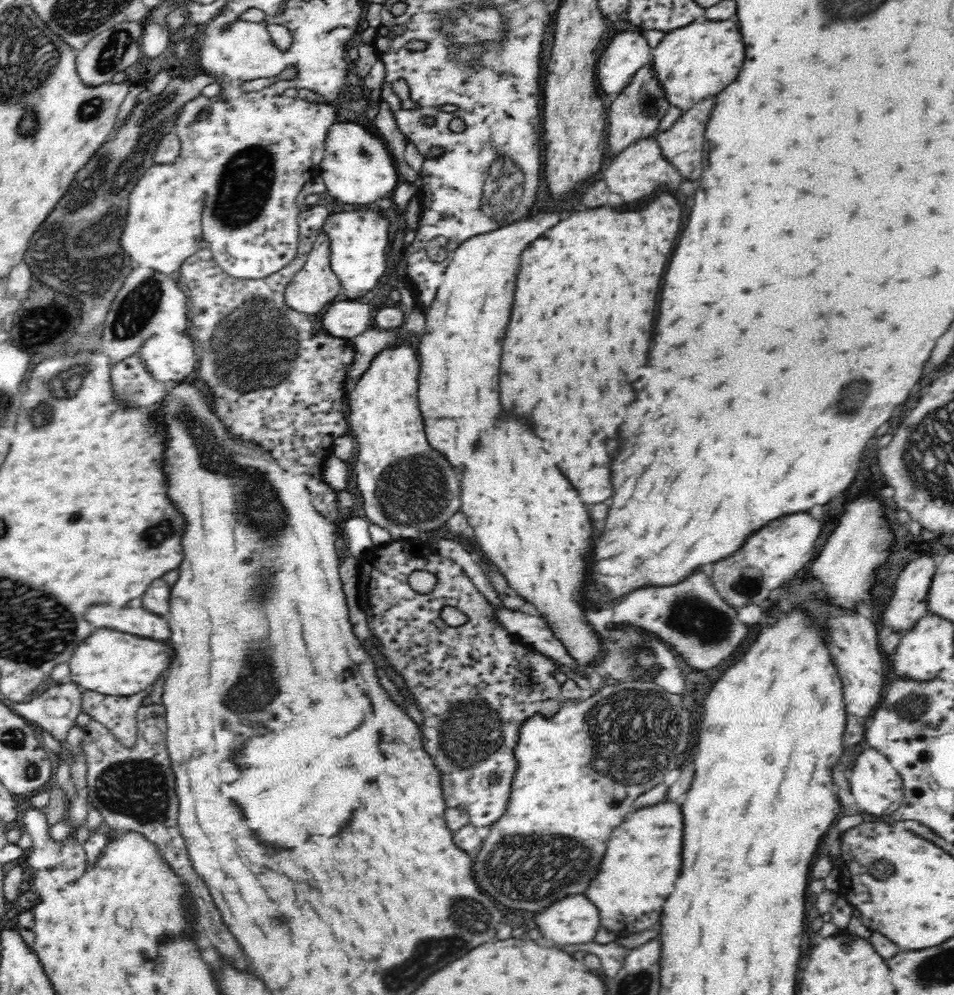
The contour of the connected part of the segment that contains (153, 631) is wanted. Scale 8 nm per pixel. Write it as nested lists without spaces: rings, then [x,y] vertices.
[[[92,604],[86,610],[86,620],[96,628],[112,628],[146,638],[168,638],[166,620],[146,608],[122,608],[114,604]]]

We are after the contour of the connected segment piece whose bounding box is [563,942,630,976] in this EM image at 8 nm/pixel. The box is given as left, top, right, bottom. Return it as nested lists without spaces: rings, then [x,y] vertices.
[[[590,942],[590,944],[567,945],[563,950],[569,954],[577,951],[586,951],[587,953],[600,956],[602,966],[604,966],[604,972],[606,972],[608,976],[614,976],[614,974],[624,966],[624,958],[627,957],[629,955],[628,952],[630,952],[626,946],[616,944],[616,942],[612,942],[612,944],[596,944],[596,942]]]

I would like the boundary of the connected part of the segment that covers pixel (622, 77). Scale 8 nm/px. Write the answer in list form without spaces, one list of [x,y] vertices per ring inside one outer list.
[[[642,29],[618,32],[597,62],[600,88],[615,96],[650,58],[653,58],[653,48]]]

